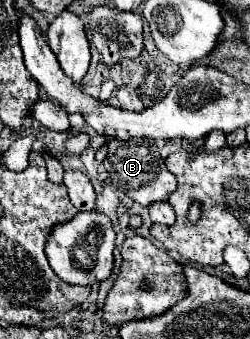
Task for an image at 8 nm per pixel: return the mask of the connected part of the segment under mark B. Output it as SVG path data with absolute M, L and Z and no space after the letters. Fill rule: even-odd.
M135 138L135 140L127 140L127 142L111 140L109 152L103 160L103 166L109 172L111 182L143 206L149 206L151 202L167 200L169 194L175 192L175 188L177 188L175 176L167 170L167 164L159 154L151 154L151 146L155 146L155 144L151 144L143 138Z

